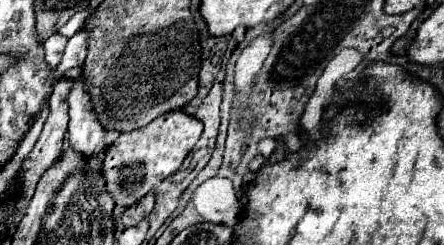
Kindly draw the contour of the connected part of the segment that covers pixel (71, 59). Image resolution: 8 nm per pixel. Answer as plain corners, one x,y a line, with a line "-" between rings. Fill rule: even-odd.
85,26
73,38
69,38
63,60
61,60
61,66
55,68
55,74
59,78
65,74
65,70
69,70
73,66
83,66
85,56
87,56
87,40
89,40
89,34
85,32

